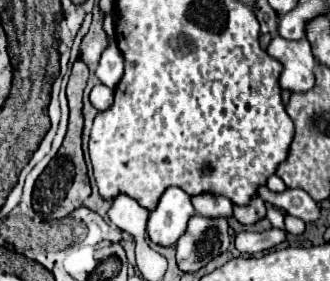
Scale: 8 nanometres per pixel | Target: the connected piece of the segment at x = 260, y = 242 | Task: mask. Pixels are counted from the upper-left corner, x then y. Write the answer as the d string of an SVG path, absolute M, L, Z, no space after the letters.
M270 229L270 231L262 231L262 233L254 233L254 231L242 231L236 235L236 249L240 253L248 253L248 255L256 255L262 253L270 247L276 247L278 243L282 243L286 239L286 231L284 229Z

